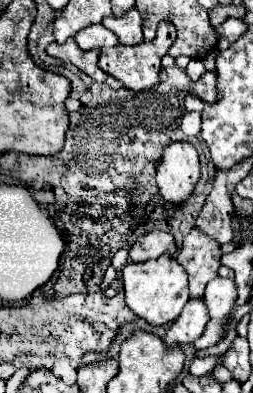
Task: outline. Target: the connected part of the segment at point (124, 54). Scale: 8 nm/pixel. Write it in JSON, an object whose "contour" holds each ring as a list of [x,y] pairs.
{"contour":[[[162,22],[158,26],[158,34],[152,42],[142,42],[142,44],[136,44],[136,46],[114,46],[114,48],[104,48],[102,54],[100,54],[100,60],[98,60],[98,66],[114,76],[116,80],[120,80],[128,90],[134,90],[134,92],[140,92],[140,90],[148,90],[148,88],[154,88],[158,82],[160,82],[160,60],[164,54],[168,54],[168,48],[172,46],[172,42],[176,40],[176,28],[174,24],[170,22]]]}

